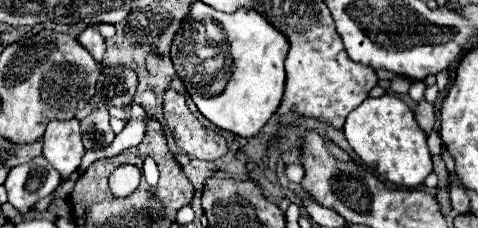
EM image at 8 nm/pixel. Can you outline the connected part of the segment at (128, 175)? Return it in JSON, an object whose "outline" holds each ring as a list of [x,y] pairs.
{"outline":[[[121,166],[109,176],[109,190],[117,198],[123,198],[137,188],[139,178],[141,178],[141,170],[137,166]]]}

